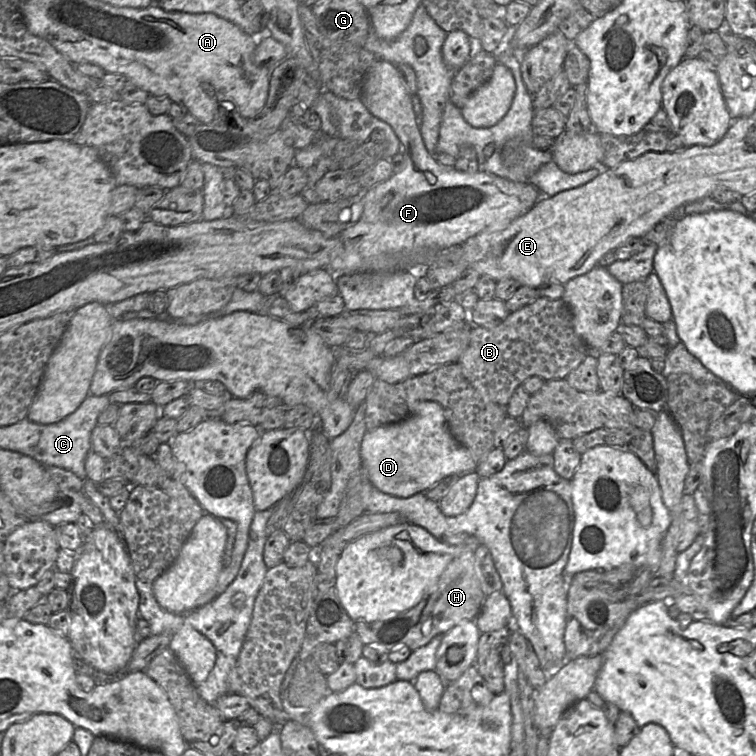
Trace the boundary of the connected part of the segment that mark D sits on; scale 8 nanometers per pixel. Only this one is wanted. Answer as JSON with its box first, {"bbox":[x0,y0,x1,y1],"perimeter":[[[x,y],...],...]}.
{"bbox":[360,401,477,498],"perimeter":[[[421,401],[408,418],[368,430],[362,439],[360,455],[363,471],[372,485],[383,493],[408,498],[425,493],[441,480],[475,472],[477,463],[446,425],[444,410],[434,401]]]}

